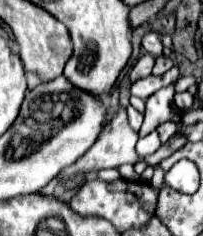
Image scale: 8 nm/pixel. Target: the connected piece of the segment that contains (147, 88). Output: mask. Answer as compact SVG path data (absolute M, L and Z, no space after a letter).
M173 67L173 71L167 71L167 73L161 75L161 77L155 77L155 75L143 77L143 79L139 79L137 83L131 85L131 95L141 97L141 99L147 99L147 97L151 97L155 91L159 91L161 87L171 85L177 77L179 77L179 69L177 69L177 67Z

